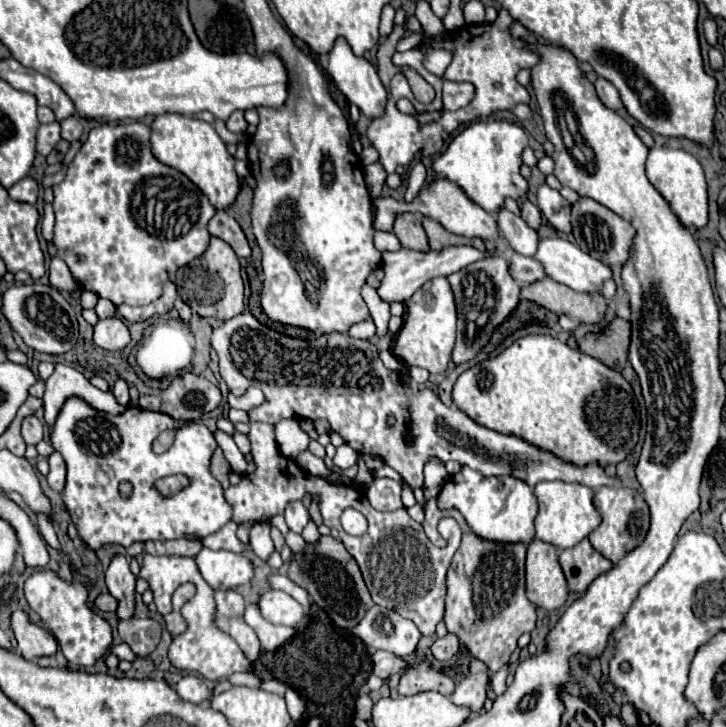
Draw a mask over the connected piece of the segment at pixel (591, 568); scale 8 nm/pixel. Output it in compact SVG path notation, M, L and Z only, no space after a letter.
M586 538L574 548L560 552L560 566L564 570L570 592L578 596L584 594L598 576L610 572L612 568L612 564L602 554L598 554Z

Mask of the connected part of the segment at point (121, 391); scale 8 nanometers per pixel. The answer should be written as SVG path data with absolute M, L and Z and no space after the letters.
M122 378L116 382L112 394L116 396L116 400L118 400L122 406L128 406L128 402L130 402L130 396L128 396L128 384L126 384Z

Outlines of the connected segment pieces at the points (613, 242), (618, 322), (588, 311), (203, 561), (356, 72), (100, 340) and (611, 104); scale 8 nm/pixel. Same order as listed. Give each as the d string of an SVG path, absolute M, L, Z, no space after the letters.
M580 198L578 202L572 204L572 228L574 228L576 244L584 252L590 252L590 256L594 256L596 260L602 260L608 266L624 264L628 260L636 230L624 218L620 218L618 214L614 214L606 206L598 204L596 200Z
M616 318L608 324L606 330L602 330L598 336L588 334L580 340L580 350L608 368L622 370L628 362L628 348L630 348L630 322Z
M550 278L524 286L522 298L544 306L546 310L558 316L566 314L584 324L600 324L608 308L608 302L600 292L594 292L594 294L574 292L566 288L564 284L558 284L556 280L550 280Z
M202 548L196 556L196 566L202 578L214 590L230 590L252 580L252 564L244 554L234 554L228 550Z
M342 38L336 40L332 52L328 54L328 74L332 76L332 80L338 86L338 90L348 98L348 102L354 102L366 118L374 120L374 118L384 116L388 92L382 86L382 82L380 82L380 78L376 74L376 68L368 60L354 56L352 50L350 50L350 46Z
M106 318L94 326L94 342L104 350L122 350L130 342L130 332L122 320Z
M598 78L598 80L594 82L594 88L596 88L596 92L598 92L600 102L602 102L606 108L610 108L610 110L620 110L620 108L622 108L620 94L618 94L618 90L616 90L608 80Z

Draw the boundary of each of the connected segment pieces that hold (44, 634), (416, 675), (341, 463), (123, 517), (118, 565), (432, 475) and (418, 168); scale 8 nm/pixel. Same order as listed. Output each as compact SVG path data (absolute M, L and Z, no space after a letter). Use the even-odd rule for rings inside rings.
M24 610L12 612L10 626L12 626L12 632L18 640L18 652L26 660L34 660L34 658L40 658L40 656L50 656L50 654L56 652L54 636L48 630L32 624L30 616Z
M422 658L414 668L406 670L400 678L398 694L400 696L412 696L420 692L440 692L444 696L450 696L454 692L454 680L446 672L438 672L432 668L432 664Z
M342 444L340 448L336 448L334 464L336 464L340 470L346 470L346 468L350 468L350 466L356 464L356 458L358 458L358 452L352 450L348 444Z
M78 398L66 400L62 406L62 412L56 418L56 424L52 428L52 446L64 456L68 466L66 476L66 488L62 492L62 500L68 508L68 514L78 530L78 536L86 546L92 550L100 550L106 544L116 544L128 548L134 542L148 542L148 540L176 540L176 538L206 538L214 532L218 532L222 526L226 526L232 520L232 506L224 498L224 490L216 478L210 474L210 458L216 450L216 440L212 432L198 422L188 420L174 420L172 416L166 416L162 412L150 412L142 408L128 408L124 414L110 416L104 412L98 412L90 408L86 402ZM164 430L176 430L174 444L164 454L152 452L152 442L156 436ZM172 474L184 474L190 484L176 492L174 496L162 496L156 490L156 480L172 476ZM130 482L132 494L122 496L120 484Z
M114 556L106 570L106 586L108 586L108 592L118 600L118 608L116 608L118 620L126 620L134 616L134 610L136 610L134 582L136 582L136 576L132 574L126 558Z
M430 456L424 466L424 486L422 486L424 500L428 502L430 498L436 498L446 480L448 480L448 472L444 468L444 462L436 456Z
M420 152L417 153L417 164L415 164L408 174L407 190L404 195L406 202L412 202L419 193L427 176L427 169L422 163L423 156Z

